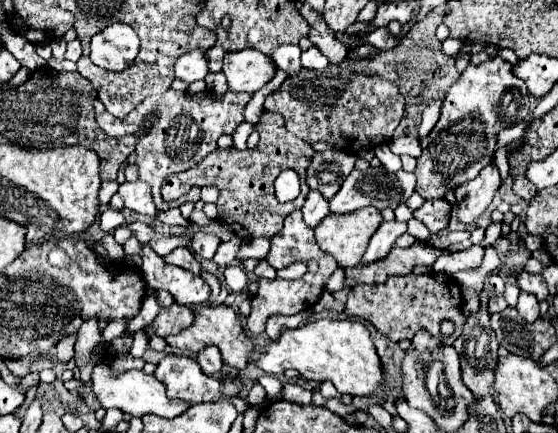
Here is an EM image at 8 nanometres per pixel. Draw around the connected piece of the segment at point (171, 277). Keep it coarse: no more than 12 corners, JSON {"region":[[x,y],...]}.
{"region":[[143,245],[146,284],[167,289],[179,305],[209,299],[209,285],[181,267],[165,265]]}

